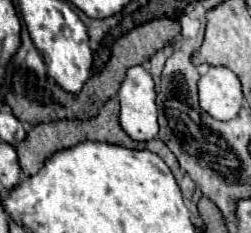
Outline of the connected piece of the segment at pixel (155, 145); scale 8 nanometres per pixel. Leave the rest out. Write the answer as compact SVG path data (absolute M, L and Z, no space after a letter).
M110 99L102 111L98 113L98 117L94 119L86 119L86 121L80 121L80 119L74 119L74 121L58 121L58 123L40 123L36 127L32 127L32 131L26 135L26 139L22 143L16 145L16 153L18 153L18 161L20 161L20 167L24 171L24 175L36 175L42 167L42 163L46 163L46 159L50 159L50 155L54 155L56 151L60 149L68 149L68 147L74 147L82 141L104 141L104 143L112 143L112 145L120 145L120 147L128 147L128 149L148 149L156 155L160 155L166 165L172 169L174 177L180 181L184 177L176 157L172 155L172 151L160 141L160 139L152 139L152 141L146 141L146 143L138 143L138 141L132 141L120 127L118 123L118 101L116 99Z

